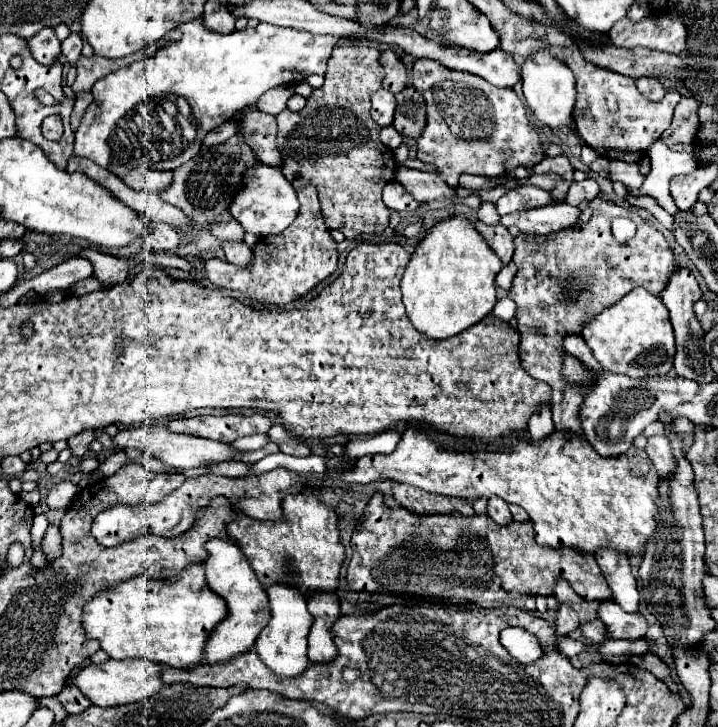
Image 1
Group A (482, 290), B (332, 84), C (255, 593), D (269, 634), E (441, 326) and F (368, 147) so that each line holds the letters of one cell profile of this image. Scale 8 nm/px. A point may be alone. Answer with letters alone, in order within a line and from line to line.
A E
B F
C
D

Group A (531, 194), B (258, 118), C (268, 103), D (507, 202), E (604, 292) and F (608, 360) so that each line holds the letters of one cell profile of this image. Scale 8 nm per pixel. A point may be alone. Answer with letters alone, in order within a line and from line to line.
A D
B
C
E
F

